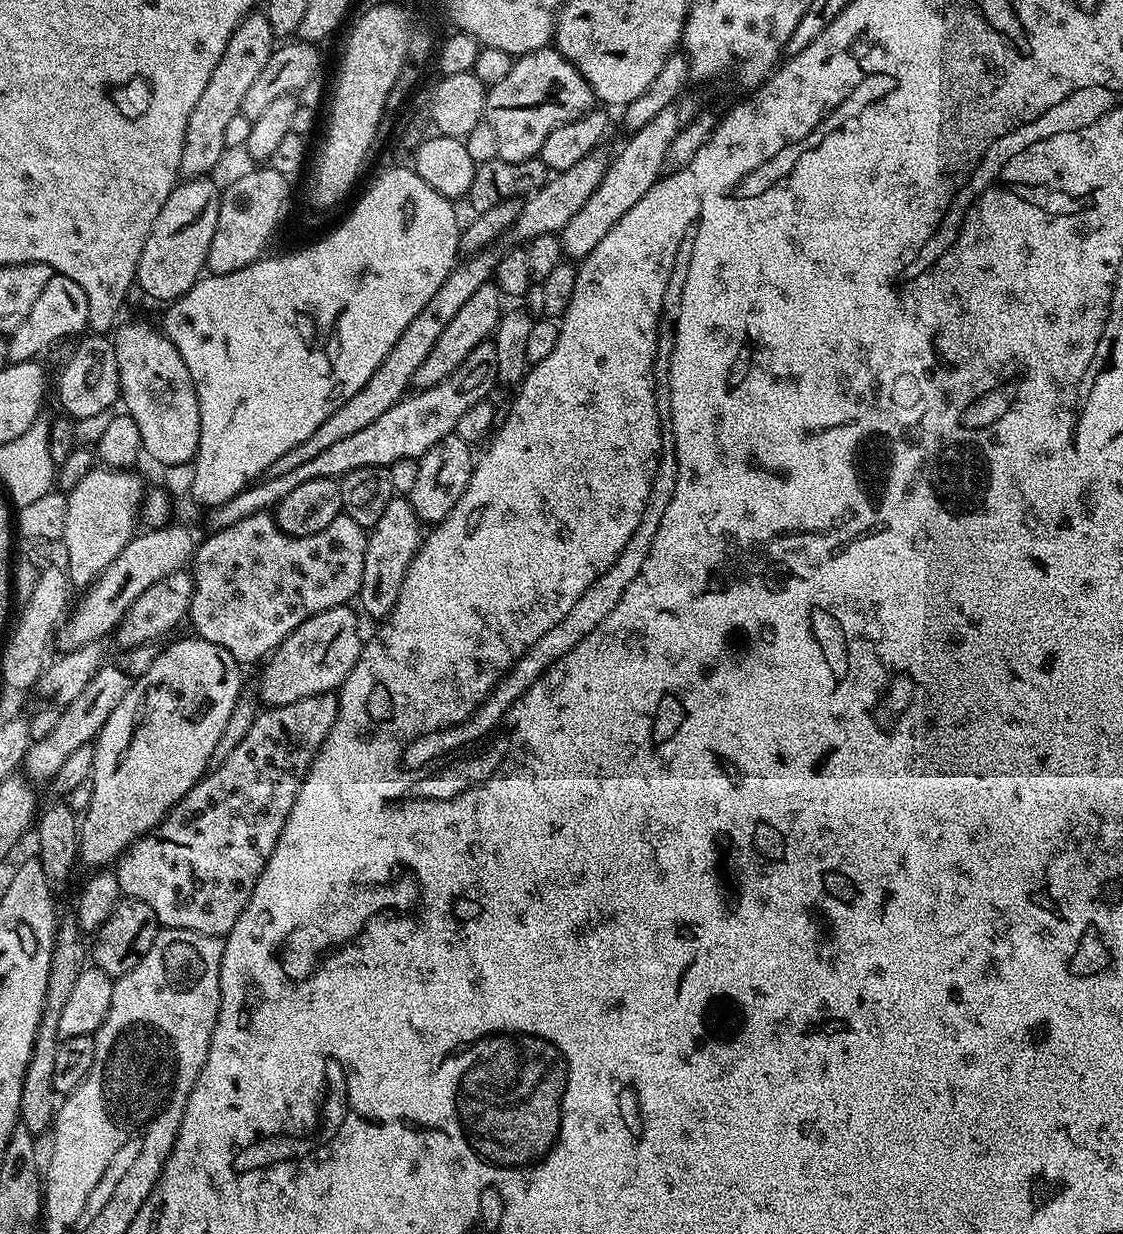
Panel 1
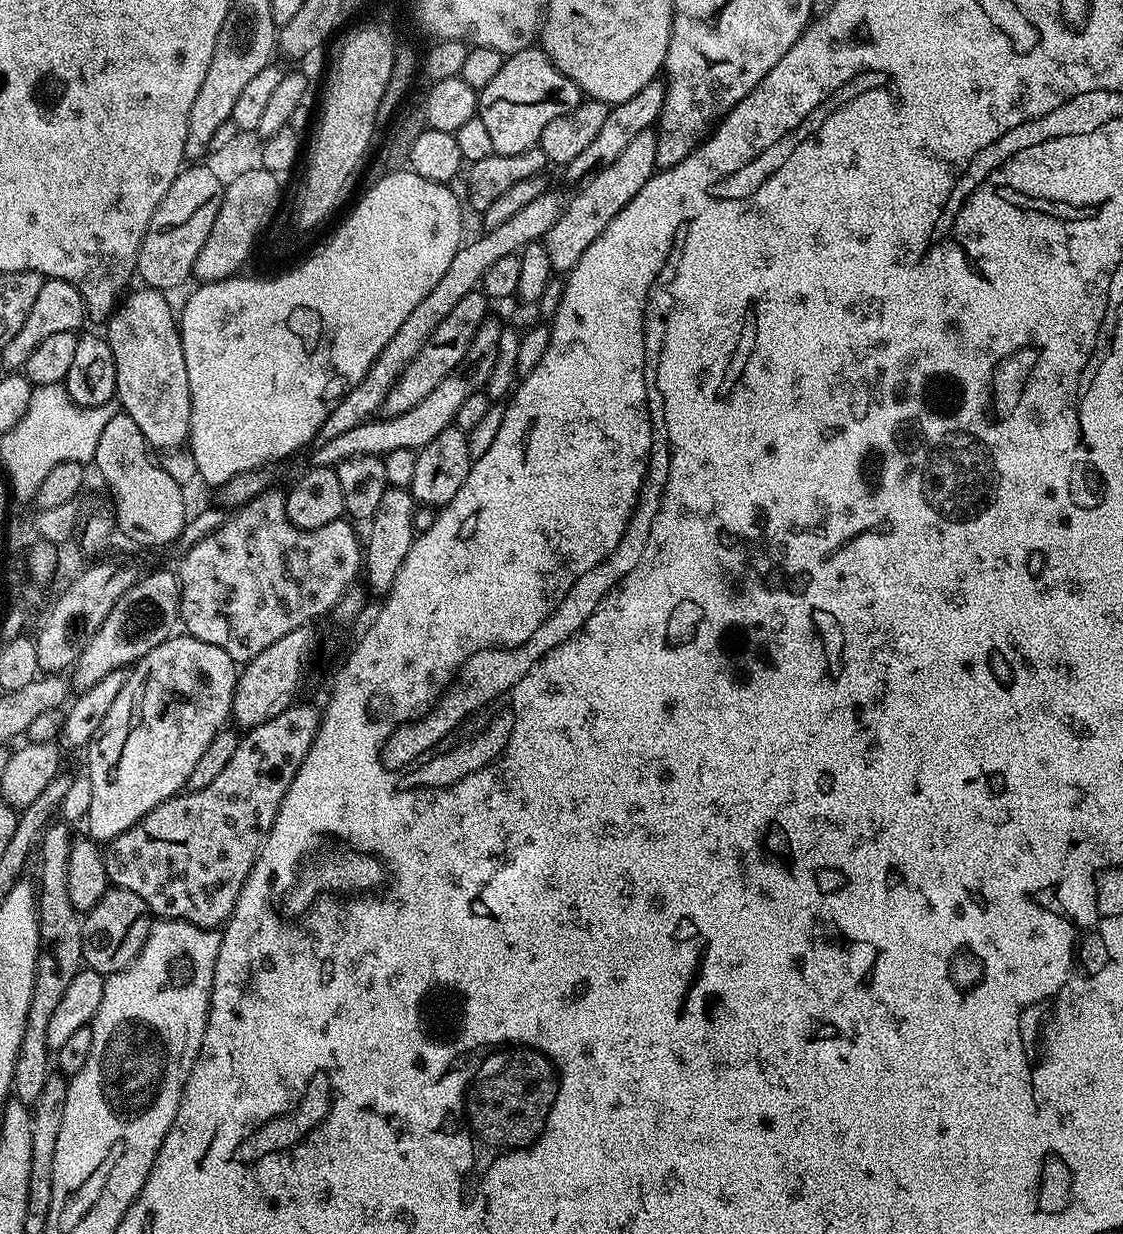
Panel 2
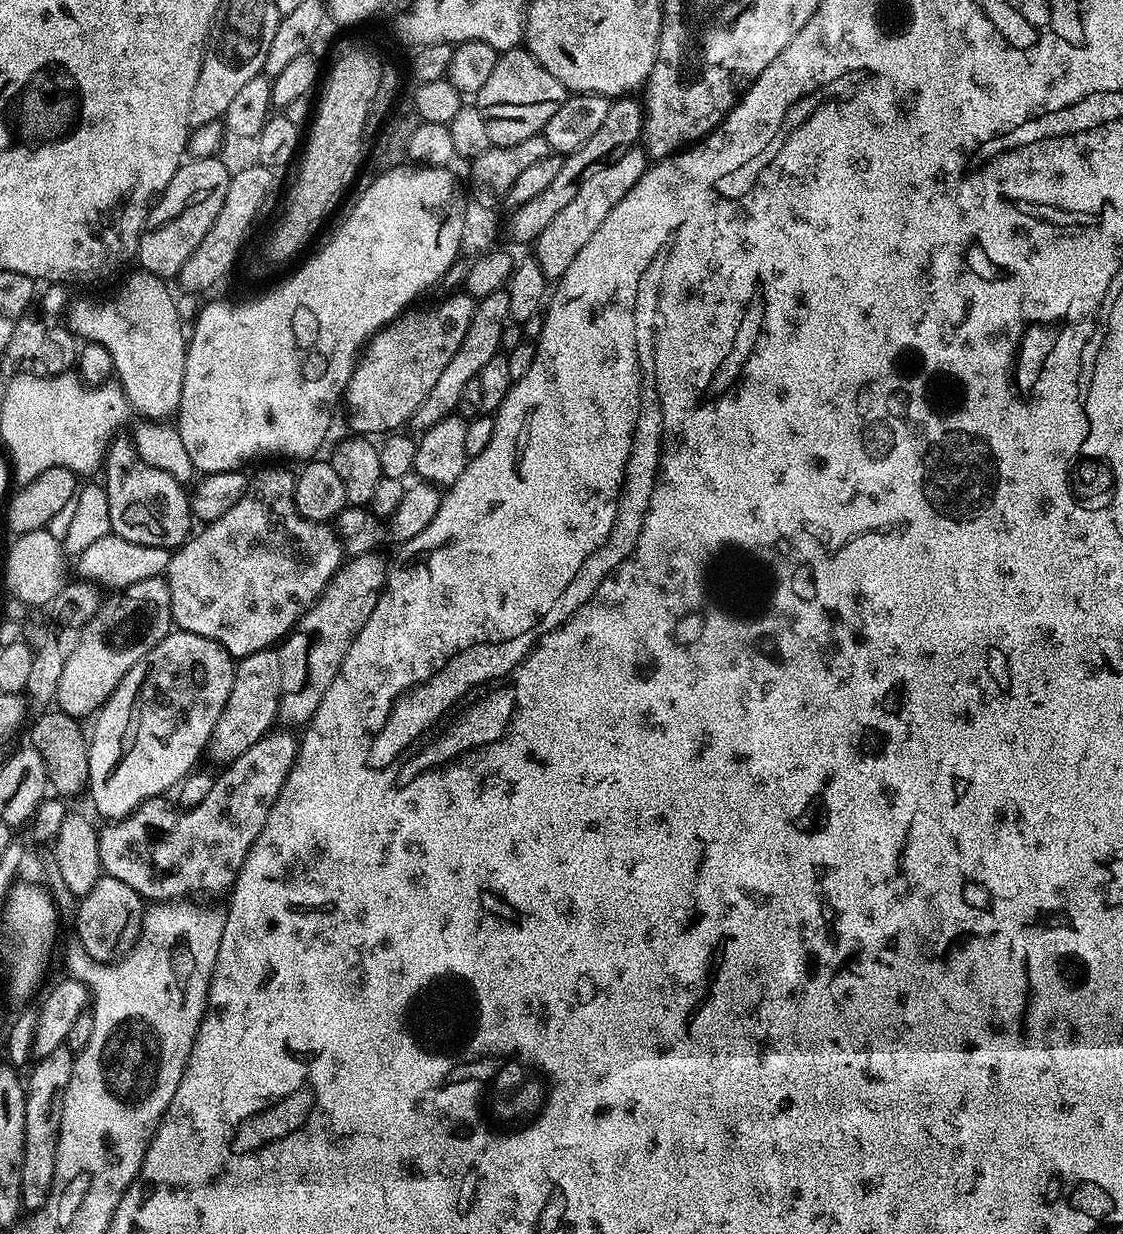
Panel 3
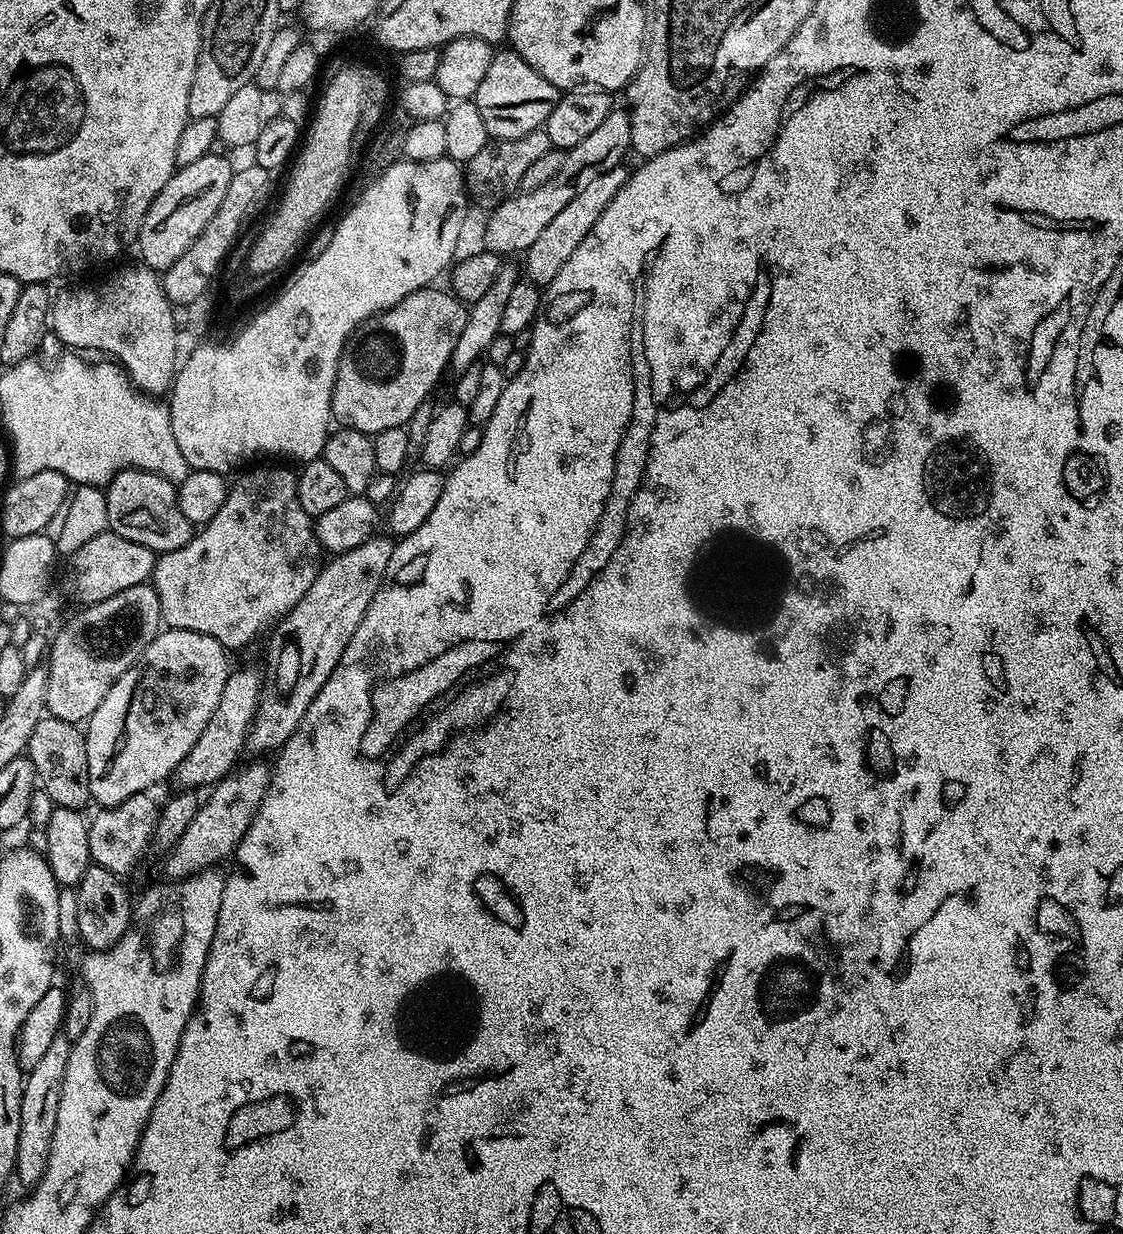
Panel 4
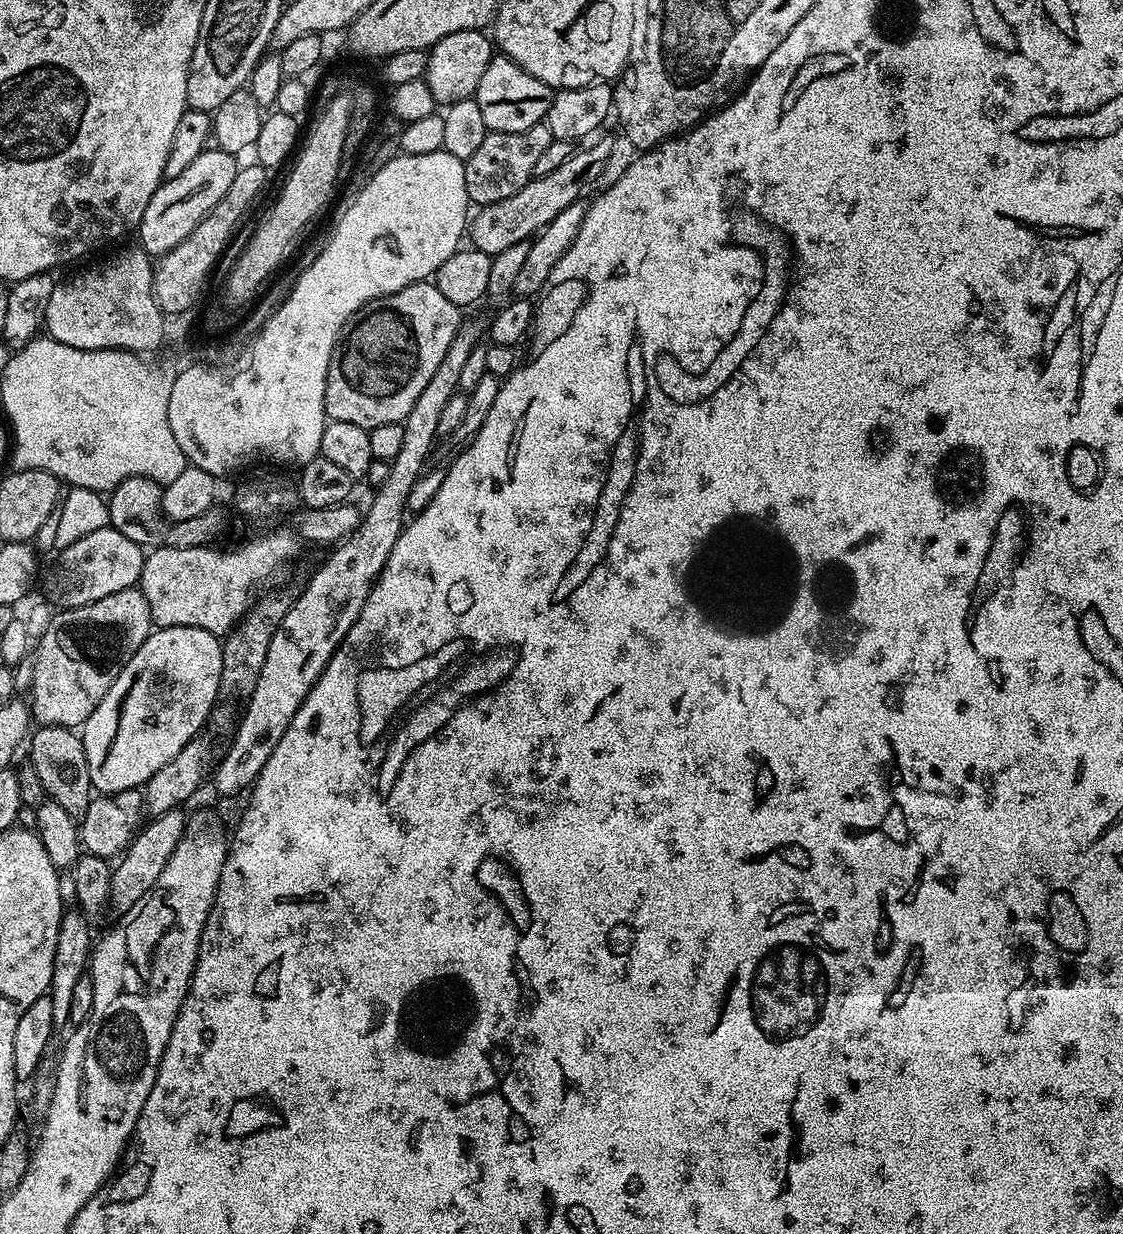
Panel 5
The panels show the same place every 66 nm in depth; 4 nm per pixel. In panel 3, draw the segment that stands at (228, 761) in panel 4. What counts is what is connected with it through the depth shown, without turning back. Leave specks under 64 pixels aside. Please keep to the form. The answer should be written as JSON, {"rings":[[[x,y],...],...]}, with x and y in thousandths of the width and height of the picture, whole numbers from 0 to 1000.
{"rings":[[[242,525],[230,527],[210,538],[205,566],[201,566],[201,572],[198,572],[198,579],[191,588],[187,600],[187,609],[196,613],[199,620],[202,621],[219,611],[219,608],[223,608],[226,601],[243,592],[245,587],[242,586],[248,583],[251,577],[251,562],[254,557],[253,538]]]}

